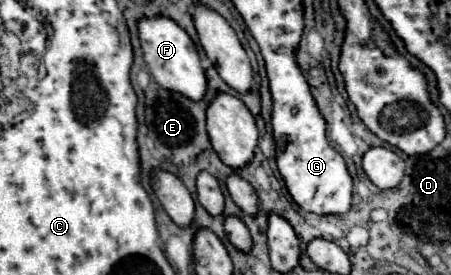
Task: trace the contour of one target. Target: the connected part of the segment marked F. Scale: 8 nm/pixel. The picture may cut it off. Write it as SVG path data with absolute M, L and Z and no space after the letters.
M168 17L142 19L138 23L138 35L144 51L144 61L150 67L156 83L168 91L182 93L192 101L200 101L206 93L206 75L200 65L200 55L188 33Z

